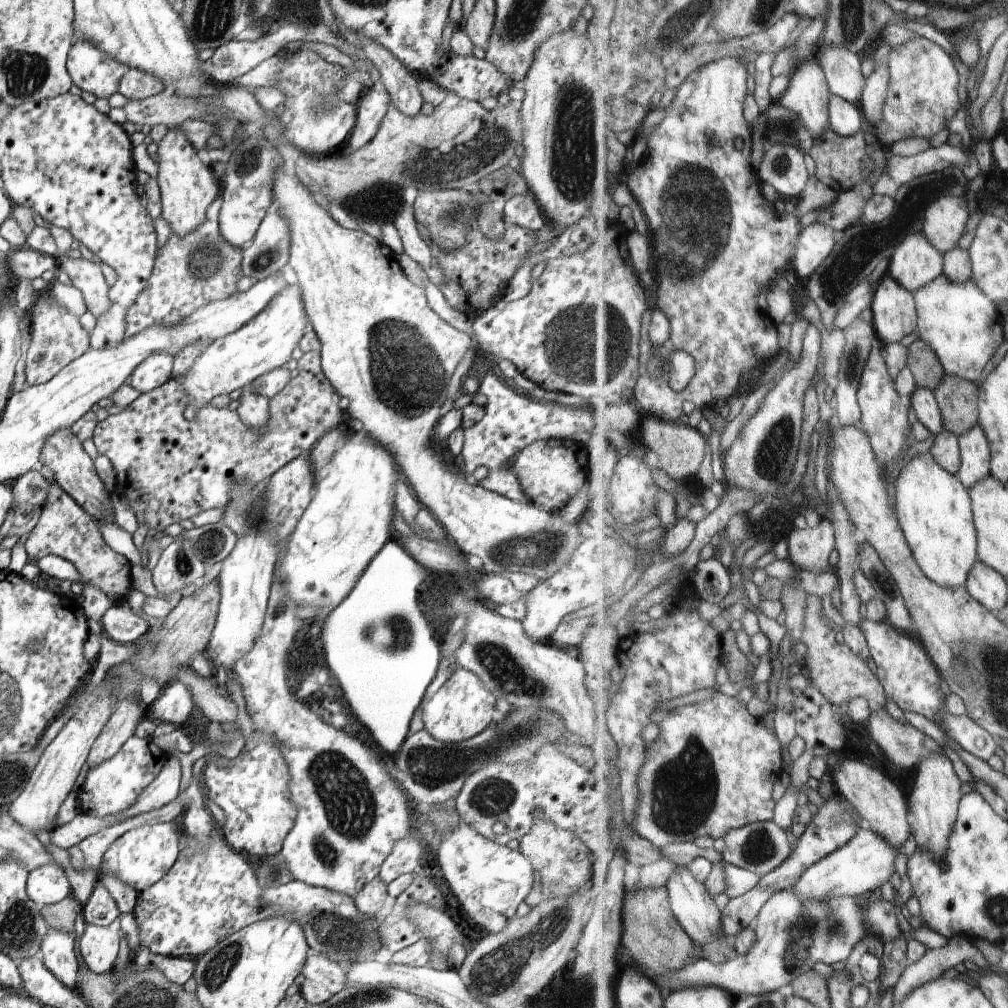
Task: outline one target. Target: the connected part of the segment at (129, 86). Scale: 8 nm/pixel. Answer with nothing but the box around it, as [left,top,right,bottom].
[117,69,164,99]

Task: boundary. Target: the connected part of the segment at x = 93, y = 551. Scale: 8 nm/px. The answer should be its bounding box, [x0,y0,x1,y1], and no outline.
[25,468,132,602]

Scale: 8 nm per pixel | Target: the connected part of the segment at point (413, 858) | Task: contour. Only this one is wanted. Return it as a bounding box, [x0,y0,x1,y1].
[379,831,425,884]

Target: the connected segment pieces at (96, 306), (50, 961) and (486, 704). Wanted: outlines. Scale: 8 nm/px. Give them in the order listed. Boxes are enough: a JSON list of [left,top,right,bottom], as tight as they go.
[[59,254,111,319],[39,929,81,990],[422,666,497,743]]

